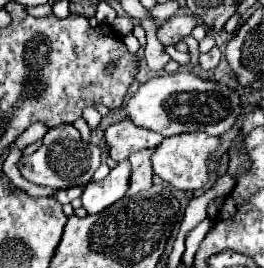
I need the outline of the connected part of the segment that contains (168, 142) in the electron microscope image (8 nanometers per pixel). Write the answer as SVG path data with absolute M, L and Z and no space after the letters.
M205 133L175 135L169 139L163 139L163 143L153 153L153 171L155 171L155 175L159 175L163 181L173 185L175 189L181 189L181 191L203 189L211 179L209 163L219 147L221 147L221 139L209 137Z

